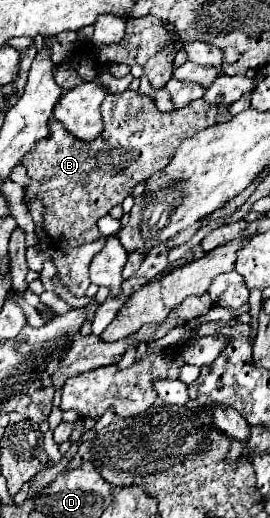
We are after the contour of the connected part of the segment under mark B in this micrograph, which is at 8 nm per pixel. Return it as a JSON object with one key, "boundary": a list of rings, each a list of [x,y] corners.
{"boundary":[[[124,91],[124,93],[106,95],[102,103],[102,119],[104,119],[102,137],[90,143],[78,141],[64,129],[64,125],[58,119],[50,119],[48,123],[50,133],[42,141],[38,141],[38,145],[30,151],[30,155],[26,155],[24,167],[28,169],[28,177],[30,177],[26,195],[30,199],[40,199],[44,203],[46,231],[58,249],[80,247],[84,243],[98,239],[100,231],[96,227],[96,221],[108,215],[112,207],[120,205],[124,197],[128,197],[138,183],[148,181],[156,171],[166,167],[170,157],[174,157],[182,139],[192,137],[194,133],[214,125],[218,121],[218,107],[206,103],[204,99],[196,99],[184,109],[164,113],[156,107],[150,95],[142,95],[140,91]]]}

